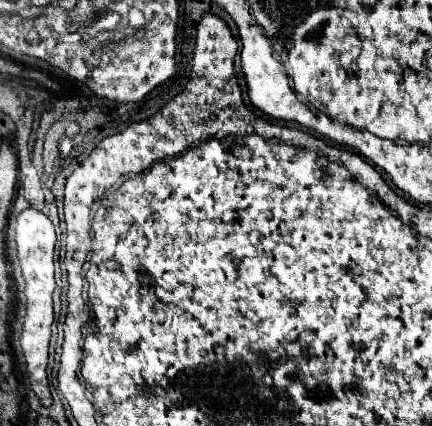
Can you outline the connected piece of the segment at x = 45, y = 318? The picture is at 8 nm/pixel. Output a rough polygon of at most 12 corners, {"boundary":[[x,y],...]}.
{"boundary":[[28,208],[16,220],[26,282],[22,354],[40,404],[52,404],[46,364],[54,320],[52,222]]}

